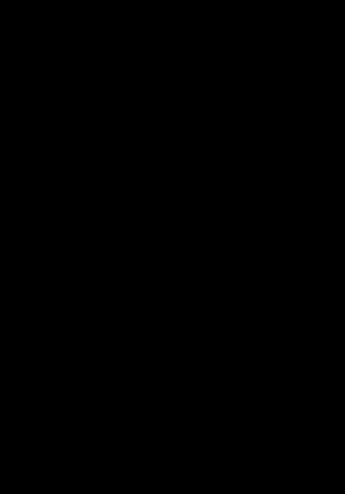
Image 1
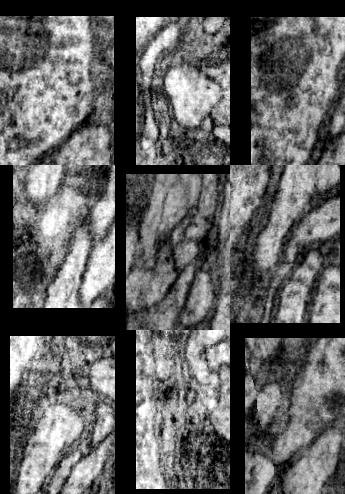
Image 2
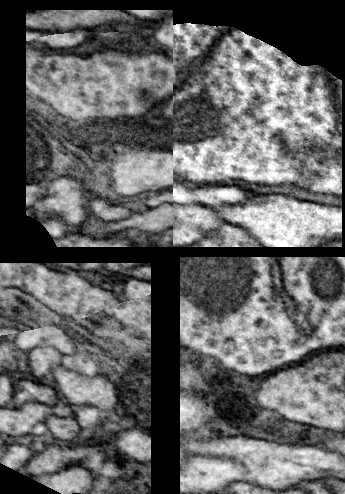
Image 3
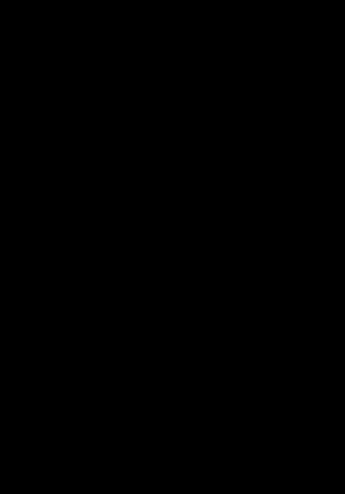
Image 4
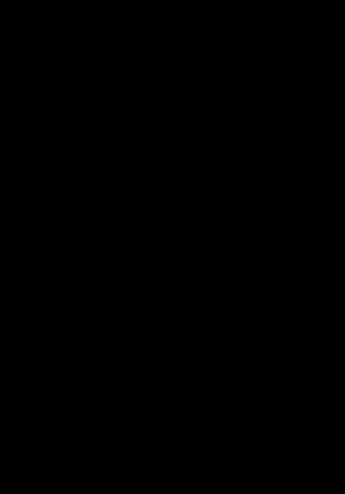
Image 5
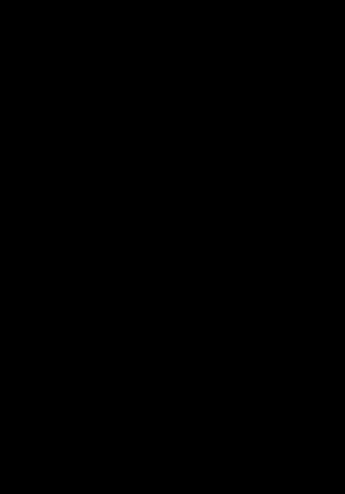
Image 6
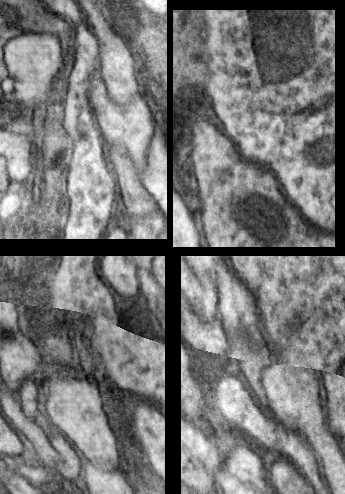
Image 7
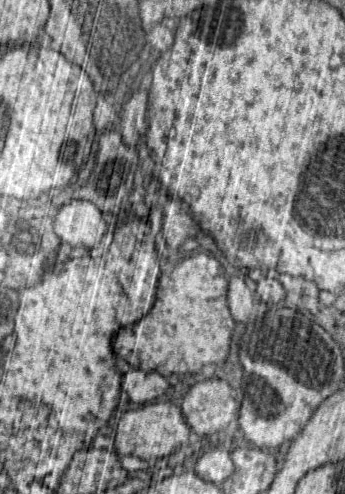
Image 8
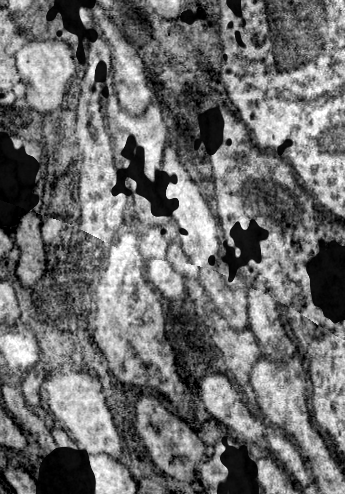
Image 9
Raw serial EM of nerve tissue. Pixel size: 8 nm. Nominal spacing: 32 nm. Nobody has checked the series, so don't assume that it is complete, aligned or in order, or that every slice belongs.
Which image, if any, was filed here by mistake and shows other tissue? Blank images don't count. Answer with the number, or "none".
8

